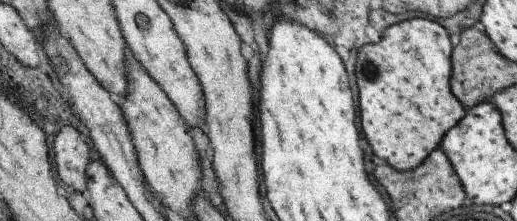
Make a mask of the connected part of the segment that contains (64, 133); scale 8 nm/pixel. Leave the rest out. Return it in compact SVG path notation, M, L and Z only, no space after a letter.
M62 127L56 135L54 153L56 153L56 171L64 183L84 193L86 187L86 169L90 165L90 149L74 127Z

